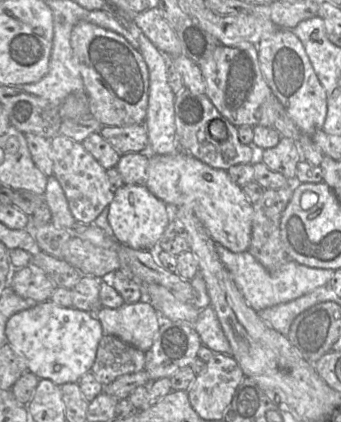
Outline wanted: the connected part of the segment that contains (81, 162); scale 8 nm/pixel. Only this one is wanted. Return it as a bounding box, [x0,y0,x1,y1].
[50,134,114,224]

